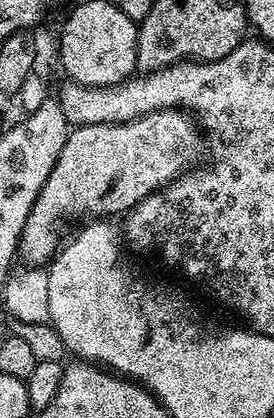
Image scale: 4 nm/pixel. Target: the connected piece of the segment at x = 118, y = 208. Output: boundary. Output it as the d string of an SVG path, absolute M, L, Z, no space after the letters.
M176 109L140 114L131 122L109 122L73 127L66 135L64 148L60 148L60 156L36 204L30 209L30 215L24 224L24 232L18 239L17 253L26 261L23 263L34 268L42 268L53 259L60 246L58 225L61 224L62 217L106 220L111 217L109 214L122 216L137 202L144 200L149 194L155 194L156 191L174 181L187 169L186 157L190 154L190 122L192 126L189 113Z

